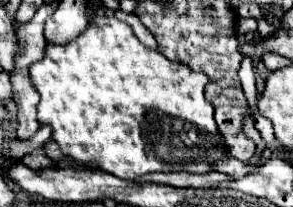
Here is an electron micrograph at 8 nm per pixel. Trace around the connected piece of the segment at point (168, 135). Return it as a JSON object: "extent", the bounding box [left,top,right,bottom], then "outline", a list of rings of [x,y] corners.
{"extent":[30,17,228,181],"outline":[[[94,17],[88,23],[88,29],[66,45],[46,41],[44,59],[30,67],[30,81],[40,93],[38,123],[50,125],[52,139],[60,145],[62,153],[82,165],[94,165],[96,169],[134,181],[136,177],[154,171],[205,174],[213,170],[212,161],[226,159],[224,155],[228,151],[220,143],[214,107],[204,99],[208,77],[148,49],[136,39],[130,25],[116,17]]]}

